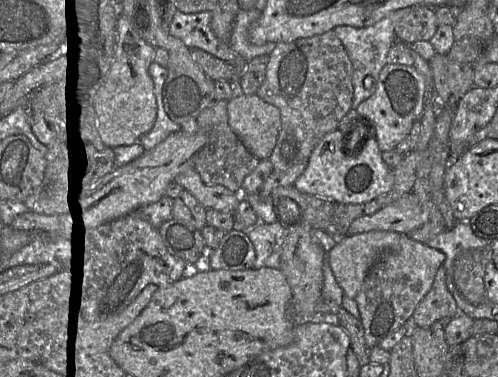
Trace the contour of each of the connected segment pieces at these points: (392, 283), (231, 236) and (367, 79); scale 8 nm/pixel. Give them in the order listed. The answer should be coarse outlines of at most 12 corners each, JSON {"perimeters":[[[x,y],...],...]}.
{"perimeters":[[[401,234],[355,297],[369,349],[403,326],[445,254]],[[233,229],[210,252],[211,269],[252,269],[254,245]],[[412,6],[375,24],[333,29],[351,61],[351,108],[376,90],[397,41],[395,26]]]}

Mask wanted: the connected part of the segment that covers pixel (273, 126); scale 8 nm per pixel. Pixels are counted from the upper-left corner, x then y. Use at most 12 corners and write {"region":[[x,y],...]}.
{"region":[[236,93],[228,123],[246,149],[269,158],[281,129],[277,107]]}

